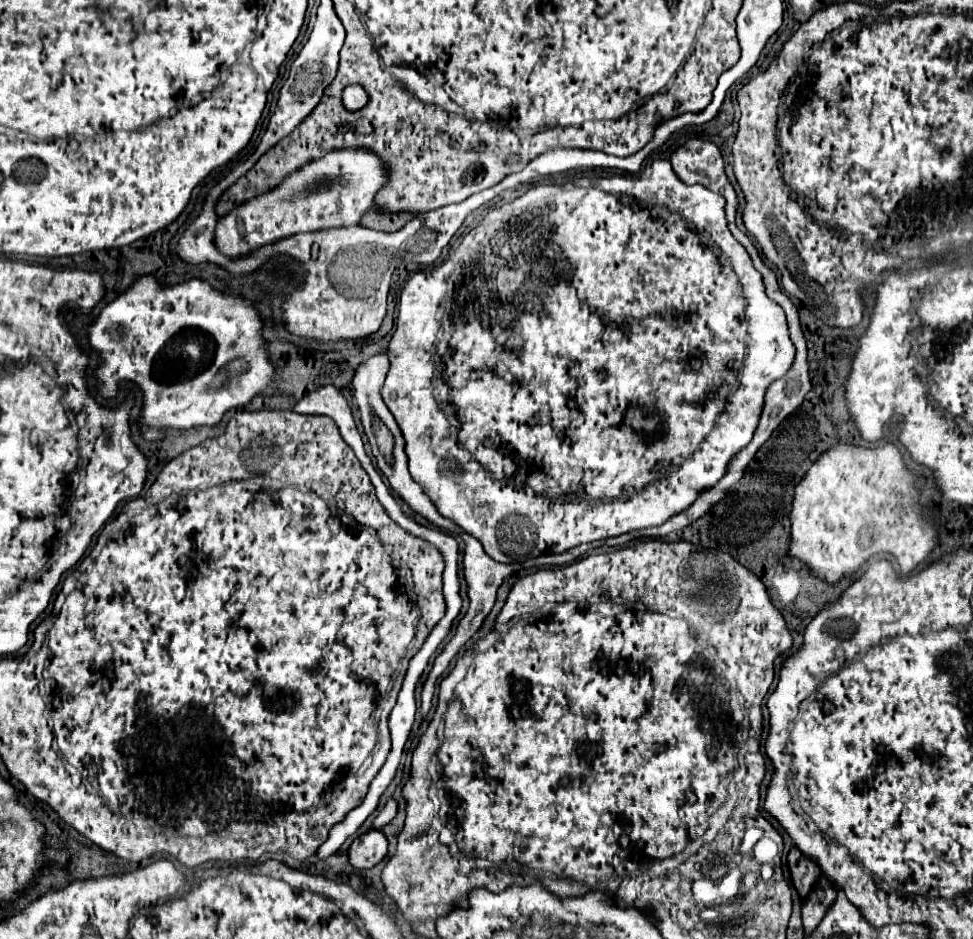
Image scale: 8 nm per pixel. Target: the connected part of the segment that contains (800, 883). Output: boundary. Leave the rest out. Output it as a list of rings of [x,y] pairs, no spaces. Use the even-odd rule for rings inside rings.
[[[792,846],[788,854],[788,866],[800,898],[806,898],[806,894],[812,890],[812,886],[820,878],[820,866],[814,860],[808,860],[808,856],[804,856],[796,846]]]

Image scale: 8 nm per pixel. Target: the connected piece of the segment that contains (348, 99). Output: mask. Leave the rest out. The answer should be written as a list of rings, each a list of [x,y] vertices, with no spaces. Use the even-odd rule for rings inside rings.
[[[348,86],[348,90],[344,90],[344,106],[346,106],[346,110],[360,110],[362,100],[368,100],[368,96],[360,86]]]

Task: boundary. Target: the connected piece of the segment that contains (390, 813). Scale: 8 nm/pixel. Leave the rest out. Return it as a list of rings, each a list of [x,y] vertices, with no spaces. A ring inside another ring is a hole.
[[[390,798],[388,802],[386,802],[386,806],[380,810],[380,814],[376,816],[376,820],[374,820],[374,828],[382,828],[382,826],[386,826],[394,816],[396,816],[396,802]]]

